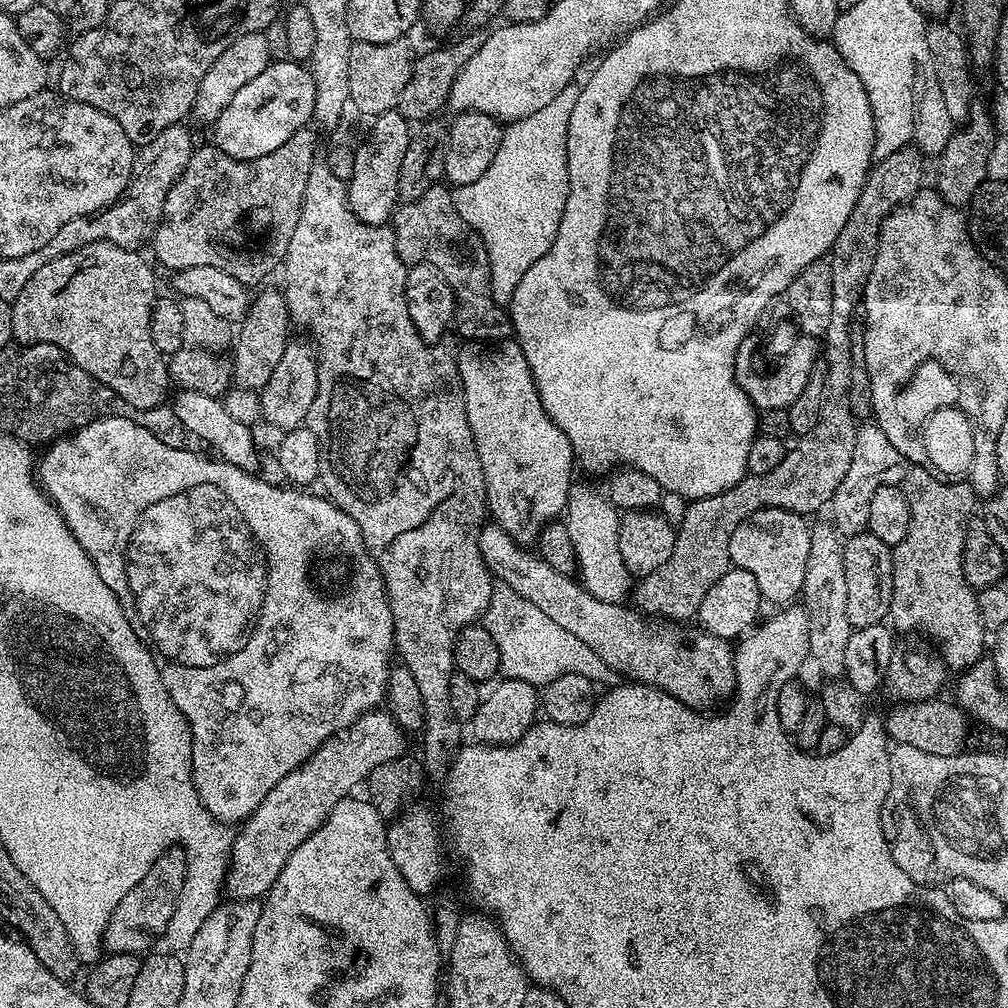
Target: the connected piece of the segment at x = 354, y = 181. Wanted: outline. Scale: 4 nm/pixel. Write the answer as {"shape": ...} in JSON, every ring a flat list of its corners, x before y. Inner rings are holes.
{"shape":[[397,110,383,112,371,121,372,129,368,137,361,142,360,148,355,149,354,173,347,181,348,205,352,213,360,221,368,225,385,225,390,219,399,196,397,194,397,180,402,158,406,154,406,146,414,135,409,120]]}

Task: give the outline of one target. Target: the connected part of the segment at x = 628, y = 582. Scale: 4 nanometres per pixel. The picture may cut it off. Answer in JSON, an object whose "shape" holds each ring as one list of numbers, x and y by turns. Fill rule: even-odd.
{"shape":[[573,483,569,490,566,509,568,537,574,546,578,580,594,598,611,604,624,604,633,591,634,578,622,562,622,550,618,550,618,530,621,513,607,495,595,492,588,484]]}

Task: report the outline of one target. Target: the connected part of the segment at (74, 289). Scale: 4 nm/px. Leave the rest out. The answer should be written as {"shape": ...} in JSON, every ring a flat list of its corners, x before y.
{"shape":[[103,240,102,242,90,242,90,246,82,246,70,254,62,254,58,258,46,262,46,266,42,266,42,270,38,270,38,274,34,274,34,278,30,278,30,282,26,282,26,286,22,286,22,294,18,294,16,299,11,301,12,335,15,343,20,346,30,344,53,344,58,346,77,366,82,370,86,370,86,374,93,376,100,384,110,386,110,390,114,390,118,394,118,398,122,398,132,409,150,410,151,408,161,407,169,399,170,377,165,357,154,346,152,335,150,334,152,307,156,305,158,299,156,276,152,273,153,265,151,263,148,265,140,255,139,251,131,252,122,246,114,246,110,242]]}

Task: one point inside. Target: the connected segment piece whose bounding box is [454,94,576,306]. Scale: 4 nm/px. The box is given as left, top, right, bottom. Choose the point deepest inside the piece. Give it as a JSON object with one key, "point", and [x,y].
{"point":[515,207]}

